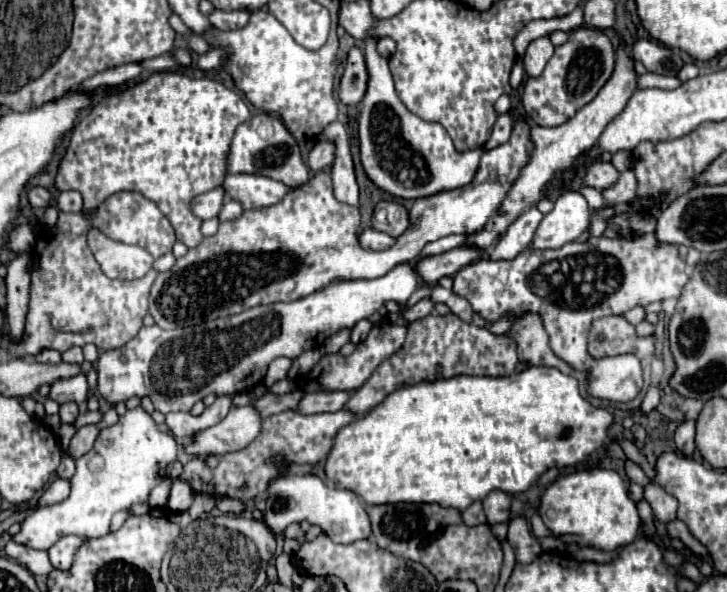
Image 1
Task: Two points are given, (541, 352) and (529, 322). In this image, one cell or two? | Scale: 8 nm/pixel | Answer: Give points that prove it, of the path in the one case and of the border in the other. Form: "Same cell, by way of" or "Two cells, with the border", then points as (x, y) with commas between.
Same cell, by way of (541, 337)

